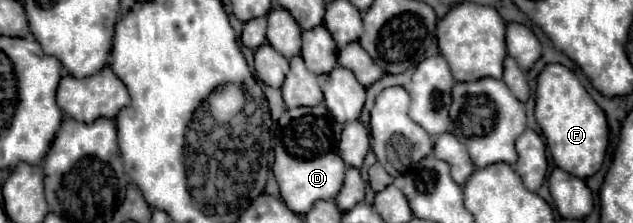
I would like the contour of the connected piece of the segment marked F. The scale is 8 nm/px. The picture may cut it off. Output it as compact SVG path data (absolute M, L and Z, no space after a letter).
M546 65L536 81L536 121L542 127L554 163L580 179L592 177L602 167L608 147L608 123L604 111L564 65Z

